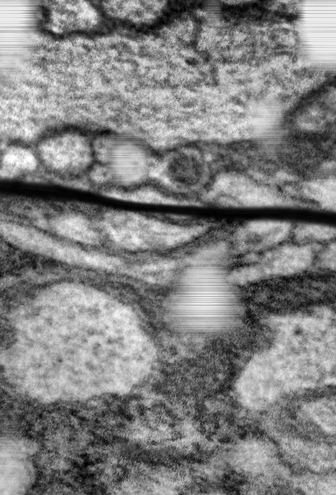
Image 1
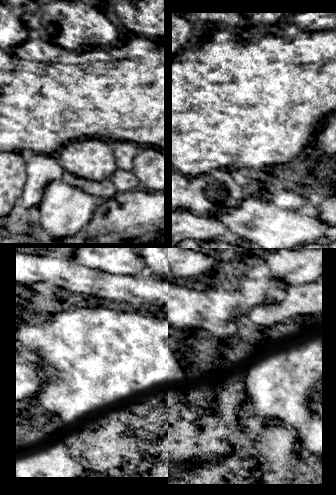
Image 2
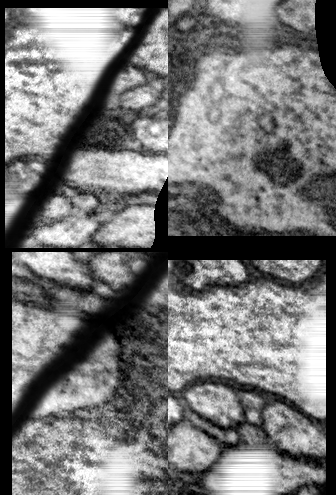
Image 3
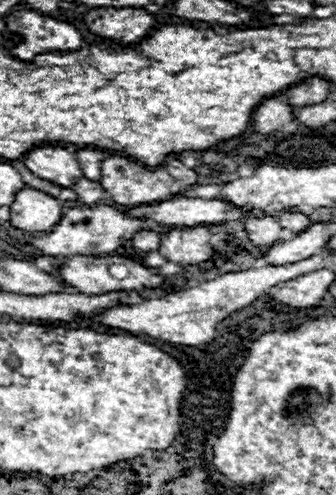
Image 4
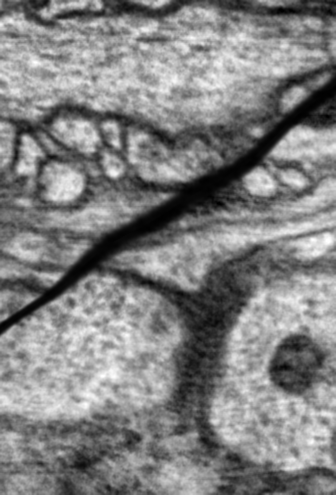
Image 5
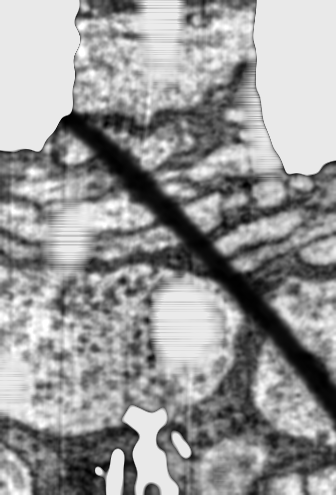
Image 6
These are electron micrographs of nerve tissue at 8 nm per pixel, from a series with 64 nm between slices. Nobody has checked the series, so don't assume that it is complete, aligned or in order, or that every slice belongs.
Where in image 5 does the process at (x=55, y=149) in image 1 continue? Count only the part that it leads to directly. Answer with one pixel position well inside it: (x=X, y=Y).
(x=76, y=132)

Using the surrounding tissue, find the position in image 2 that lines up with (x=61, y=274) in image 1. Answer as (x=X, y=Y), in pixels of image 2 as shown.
(x=115, y=309)

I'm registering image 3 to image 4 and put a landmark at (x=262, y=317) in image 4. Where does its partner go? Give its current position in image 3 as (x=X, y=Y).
(x=206, y=27)

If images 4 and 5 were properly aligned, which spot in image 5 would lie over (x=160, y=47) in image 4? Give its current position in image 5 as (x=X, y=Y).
(x=185, y=20)

